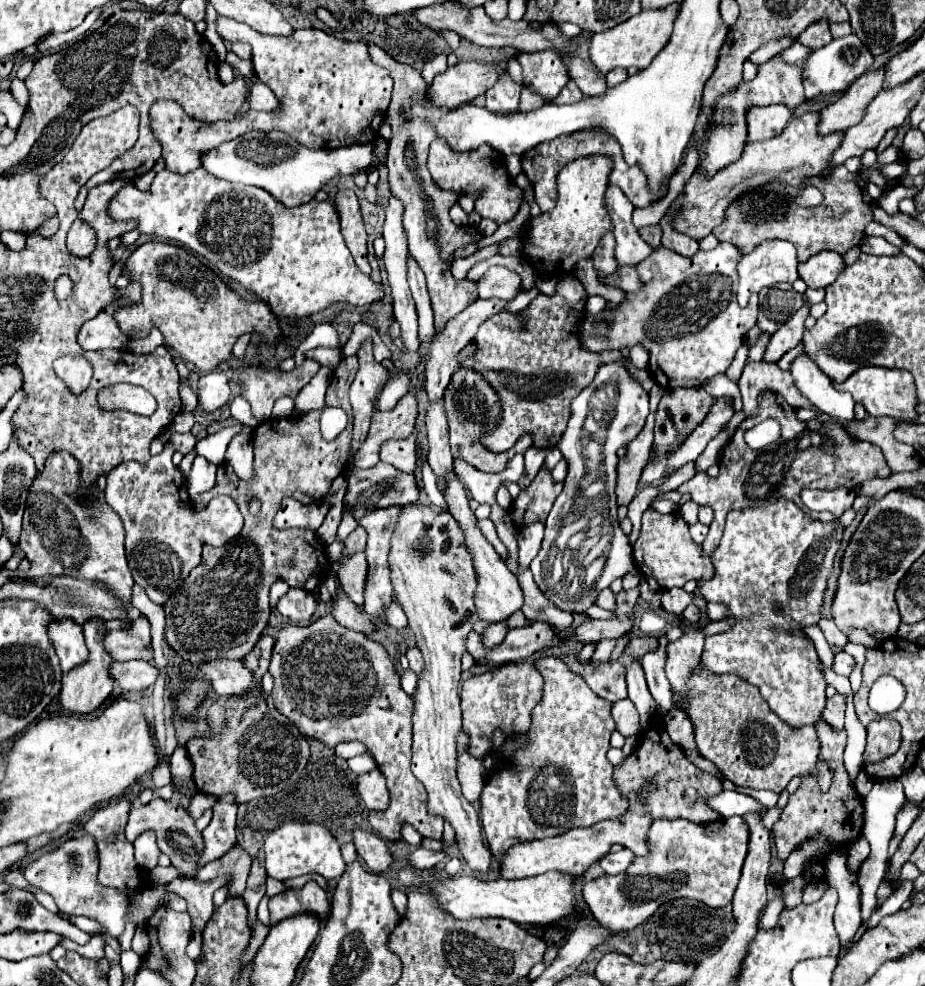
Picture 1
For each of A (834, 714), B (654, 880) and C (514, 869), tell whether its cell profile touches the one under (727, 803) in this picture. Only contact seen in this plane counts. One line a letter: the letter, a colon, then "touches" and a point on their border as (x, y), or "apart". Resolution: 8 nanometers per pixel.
A: apart
B: touches (734, 815)
C: touches (712, 807)

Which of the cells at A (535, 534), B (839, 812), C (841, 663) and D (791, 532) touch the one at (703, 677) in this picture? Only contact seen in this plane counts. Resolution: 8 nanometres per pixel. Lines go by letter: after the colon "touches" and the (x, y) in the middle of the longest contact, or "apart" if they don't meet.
A: apart
B: touches (822, 760)
C: apart
D: touches (761, 695)

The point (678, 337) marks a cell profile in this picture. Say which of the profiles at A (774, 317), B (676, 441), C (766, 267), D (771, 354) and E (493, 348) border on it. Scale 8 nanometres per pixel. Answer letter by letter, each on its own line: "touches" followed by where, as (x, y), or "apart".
A: touches (758, 308)
B: touches (683, 387)
C: touches (738, 285)
D: apart
E: touches (580, 339)

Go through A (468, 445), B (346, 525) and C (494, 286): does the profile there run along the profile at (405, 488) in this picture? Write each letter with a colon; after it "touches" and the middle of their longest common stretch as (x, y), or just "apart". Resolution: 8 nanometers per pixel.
A: apart
B: touches (351, 515)
C: apart

